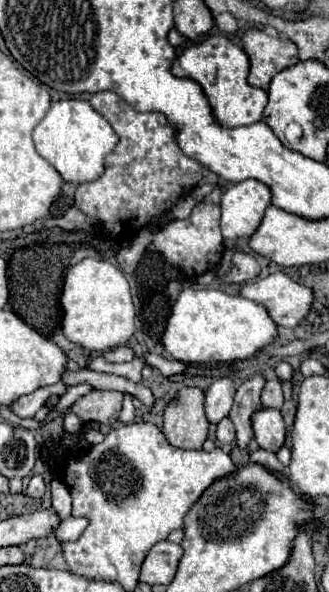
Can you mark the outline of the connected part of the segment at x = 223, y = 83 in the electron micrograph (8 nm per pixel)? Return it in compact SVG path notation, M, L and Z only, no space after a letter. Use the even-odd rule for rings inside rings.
M209 35L193 45L189 45L171 65L171 73L175 77L193 79L201 85L211 109L213 117L221 127L239 127L251 125L263 119L263 109L267 105L267 91L253 89L247 85L249 59L247 55L233 45L225 35Z

